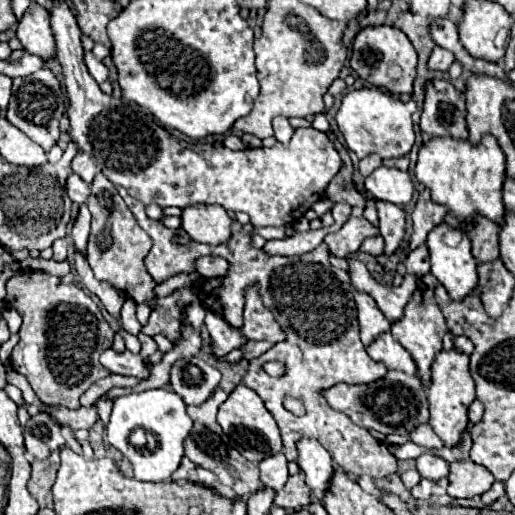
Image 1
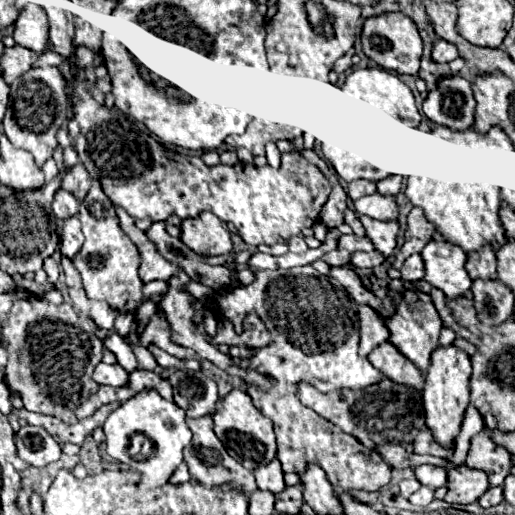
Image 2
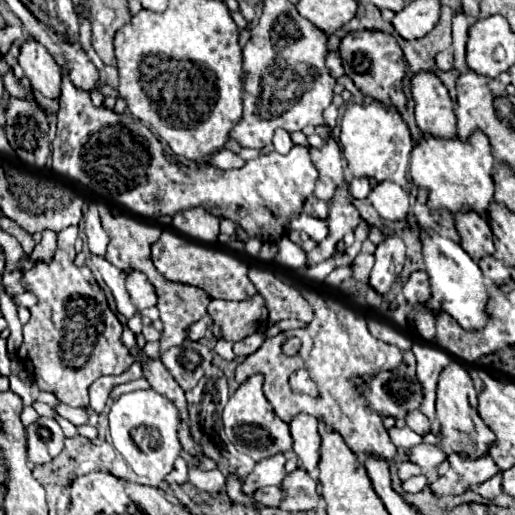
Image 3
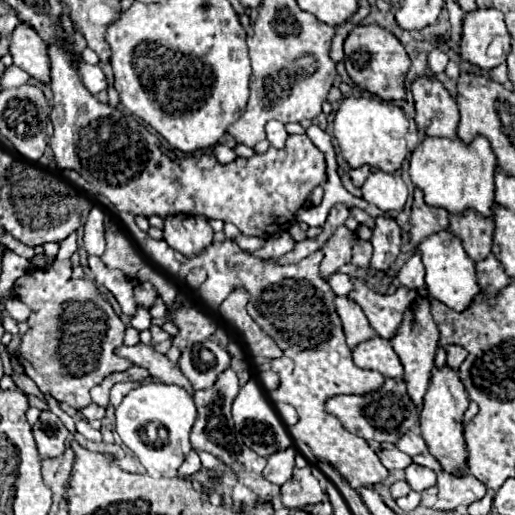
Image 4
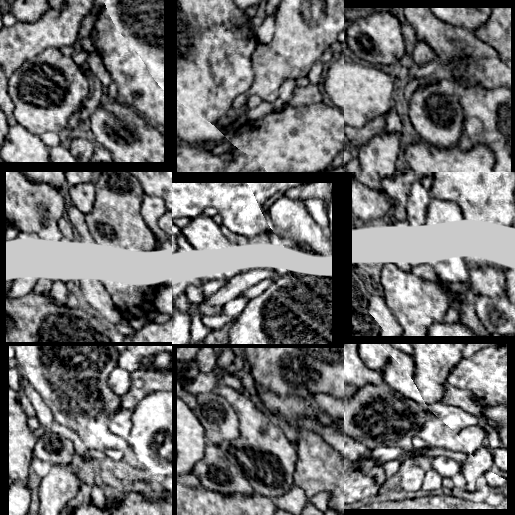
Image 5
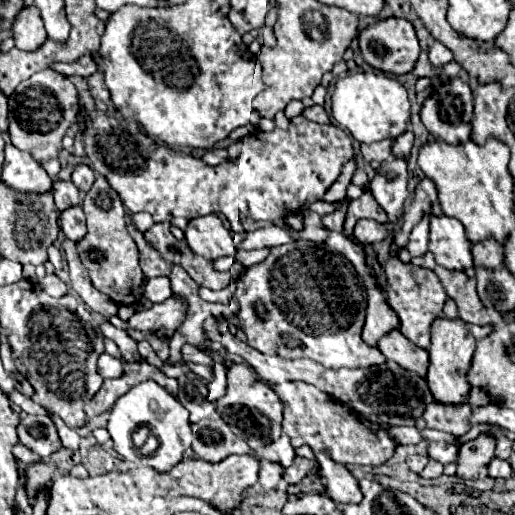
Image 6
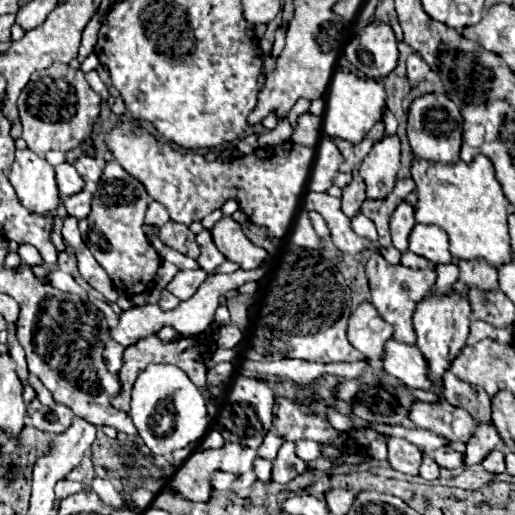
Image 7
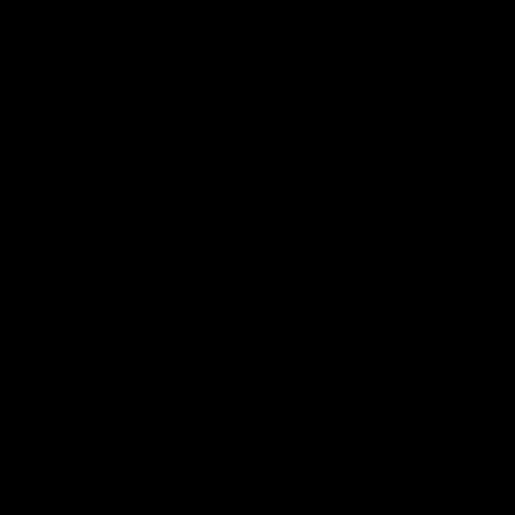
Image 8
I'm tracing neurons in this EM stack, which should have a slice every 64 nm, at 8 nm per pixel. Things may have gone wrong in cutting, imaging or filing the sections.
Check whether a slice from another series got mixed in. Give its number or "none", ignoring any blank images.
none

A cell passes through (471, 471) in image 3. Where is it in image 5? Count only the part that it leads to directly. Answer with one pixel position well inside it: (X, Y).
(470, 439)

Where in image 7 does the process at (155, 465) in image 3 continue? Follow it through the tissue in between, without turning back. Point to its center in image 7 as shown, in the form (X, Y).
(161, 386)

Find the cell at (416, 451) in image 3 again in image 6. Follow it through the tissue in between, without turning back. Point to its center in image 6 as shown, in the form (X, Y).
(445, 453)

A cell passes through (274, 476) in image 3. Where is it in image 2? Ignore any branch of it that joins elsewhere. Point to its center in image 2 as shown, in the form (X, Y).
(271, 478)

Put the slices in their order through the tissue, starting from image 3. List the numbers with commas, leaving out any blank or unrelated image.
3, 4, 1, 2, 6, 5, 7

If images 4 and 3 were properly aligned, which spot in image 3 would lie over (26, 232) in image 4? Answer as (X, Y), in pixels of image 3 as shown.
(26, 219)

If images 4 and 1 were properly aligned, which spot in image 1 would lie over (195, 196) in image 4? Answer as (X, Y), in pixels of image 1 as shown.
(208, 184)

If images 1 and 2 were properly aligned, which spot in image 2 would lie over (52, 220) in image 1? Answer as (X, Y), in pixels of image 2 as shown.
(44, 241)

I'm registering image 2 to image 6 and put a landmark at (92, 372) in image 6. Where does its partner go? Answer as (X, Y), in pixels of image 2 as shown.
(87, 378)

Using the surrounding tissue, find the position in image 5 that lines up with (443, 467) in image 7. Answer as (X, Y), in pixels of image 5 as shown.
(447, 474)

